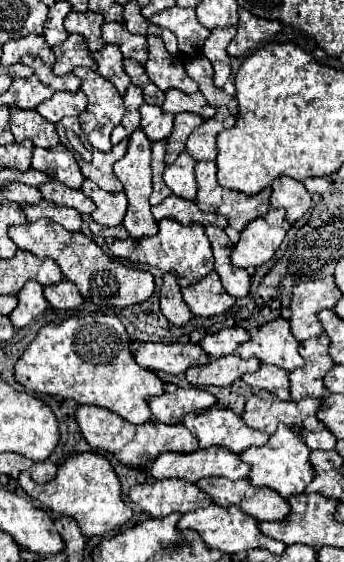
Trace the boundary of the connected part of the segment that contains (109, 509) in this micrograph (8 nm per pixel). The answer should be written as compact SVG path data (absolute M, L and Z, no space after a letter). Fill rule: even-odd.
M82 452L76 456L70 456L60 468L58 474L52 482L38 484L32 480L30 474L20 474L18 476L20 488L34 500L42 502L46 508L72 516L78 520L80 530L84 536L104 536L120 530L134 514L134 510L128 506L128 502L122 498L122 486L120 478L116 476L112 464L108 462L106 456L98 452Z

